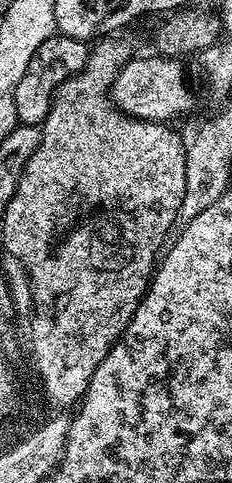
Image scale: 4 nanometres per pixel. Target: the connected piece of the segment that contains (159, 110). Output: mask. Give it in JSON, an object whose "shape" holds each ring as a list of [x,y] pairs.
{"shape":[[[134,55],[115,78],[111,89],[114,104],[121,112],[137,120],[173,122],[176,116],[181,116],[193,108],[193,92],[185,81],[185,68],[181,64],[184,63],[180,59],[167,56]]]}

